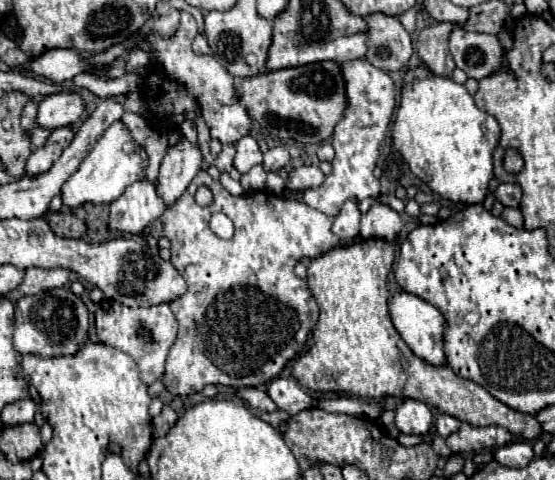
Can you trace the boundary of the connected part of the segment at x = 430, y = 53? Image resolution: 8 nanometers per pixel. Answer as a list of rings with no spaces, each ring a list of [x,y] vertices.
[[[431,23],[419,33],[417,53],[435,75],[451,77],[451,73],[455,69],[453,57],[449,53],[449,35],[455,27],[459,27],[459,25],[455,25],[455,23]]]

